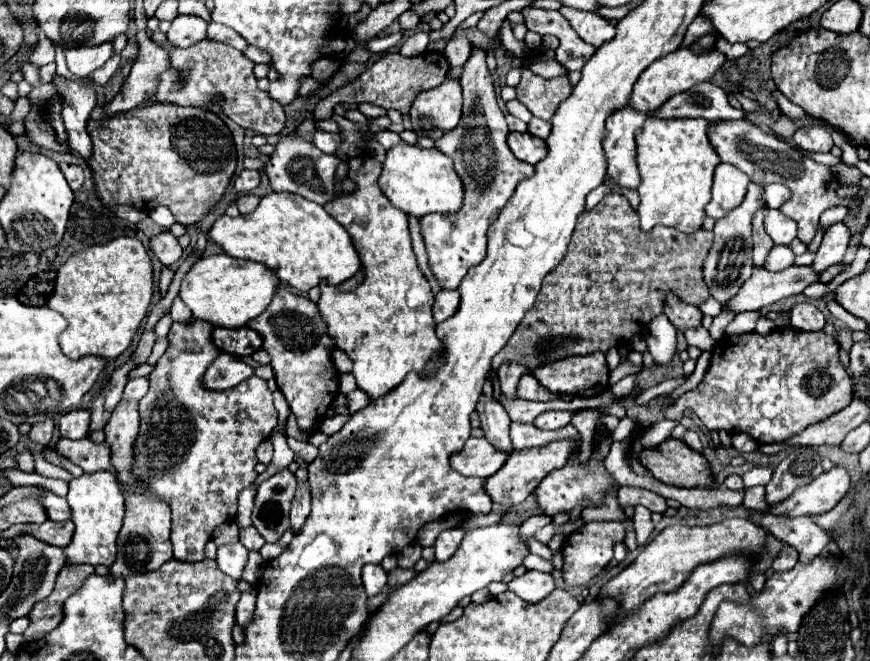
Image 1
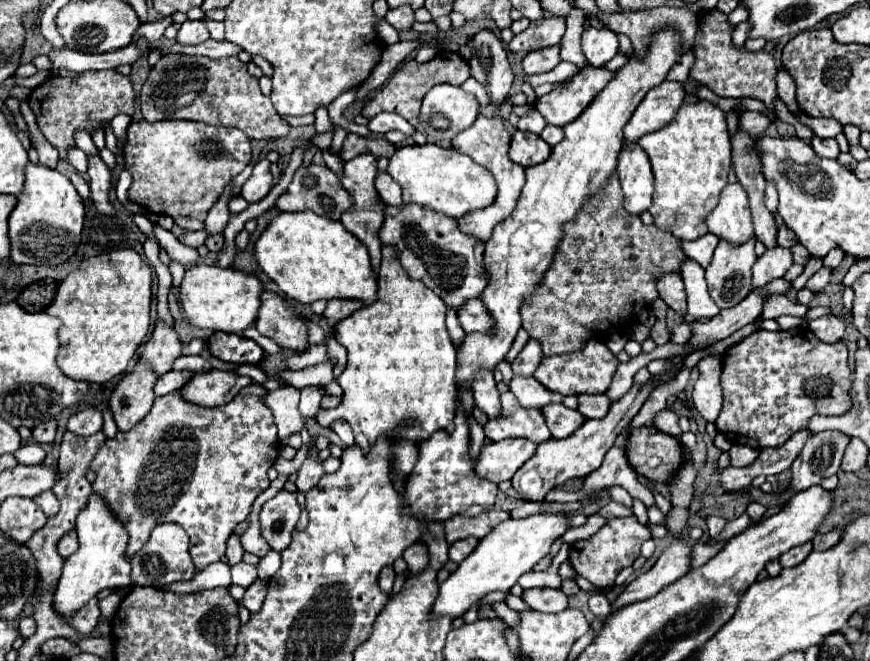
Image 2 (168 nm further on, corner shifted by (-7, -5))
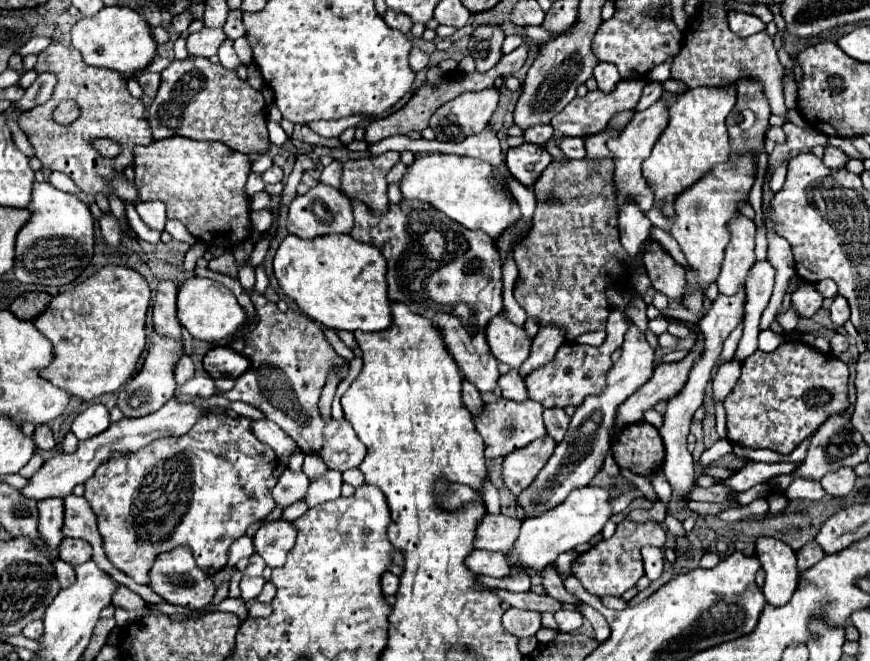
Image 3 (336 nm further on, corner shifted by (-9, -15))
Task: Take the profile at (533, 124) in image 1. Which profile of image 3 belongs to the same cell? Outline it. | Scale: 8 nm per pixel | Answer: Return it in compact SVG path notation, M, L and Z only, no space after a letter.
M555 137L557 147L563 155L569 159L581 159L583 157L583 141L579 137Z

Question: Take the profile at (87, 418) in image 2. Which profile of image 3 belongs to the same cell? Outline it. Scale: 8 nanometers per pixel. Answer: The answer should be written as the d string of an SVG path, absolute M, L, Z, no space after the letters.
M97 403L97 405L91 405L89 409L85 409L73 421L71 431L75 433L75 437L79 441L85 441L85 439L91 439L91 437L103 433L107 427L109 427L109 411L105 405Z

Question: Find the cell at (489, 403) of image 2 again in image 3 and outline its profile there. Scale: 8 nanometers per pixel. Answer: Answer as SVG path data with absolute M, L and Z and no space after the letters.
M403 199L397 205L389 205L387 215L375 219L369 215L367 207L361 201L351 201L353 213L355 213L355 227L351 235L357 241L365 241L373 247L379 247L381 255L387 261L387 287L389 287L389 299L401 301L411 307L411 311L421 313L429 319L435 319L437 325L443 329L443 339L457 361L461 375L471 381L479 393L493 393L499 381L499 369L497 359L491 355L487 341L483 339L483 327L487 327L489 319L499 315L503 309L503 283L501 283L501 263L499 253L495 251L493 239L489 235L483 235L483 231L469 231L455 223L453 219L447 219L441 215L441 211L435 211L429 203L423 201L411 201Z

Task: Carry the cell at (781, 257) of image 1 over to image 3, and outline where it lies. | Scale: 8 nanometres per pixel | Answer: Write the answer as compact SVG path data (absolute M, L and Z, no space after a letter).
M757 261L745 281L747 287L747 303L745 303L745 317L743 317L743 335L739 339L735 361L743 361L757 349L757 335L759 335L759 319L763 309L769 303L771 291L775 283L775 267L769 261Z

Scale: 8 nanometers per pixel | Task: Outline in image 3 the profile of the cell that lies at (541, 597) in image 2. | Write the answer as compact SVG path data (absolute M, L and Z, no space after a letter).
M559 609L553 613L555 621L557 621L557 627L563 631L563 633L569 633L569 631L575 631L577 627L581 627L583 623L583 617L579 611L565 611L565 609Z

